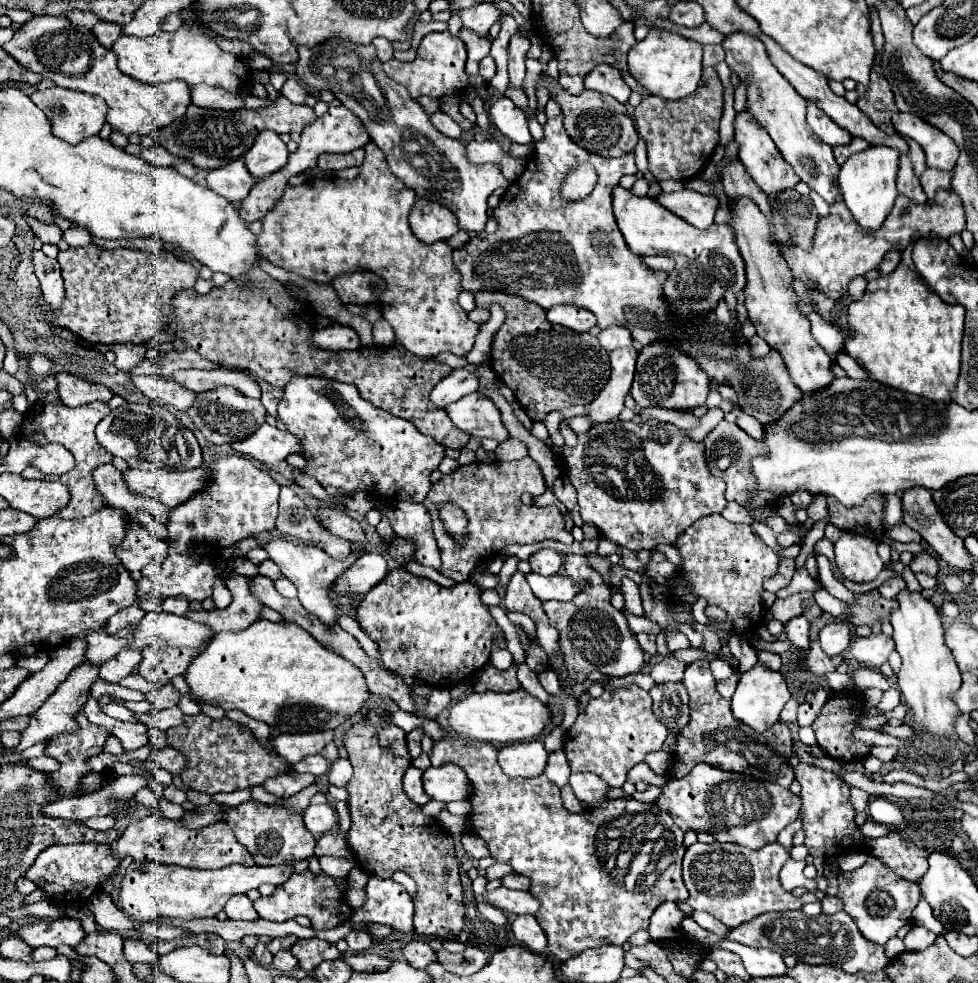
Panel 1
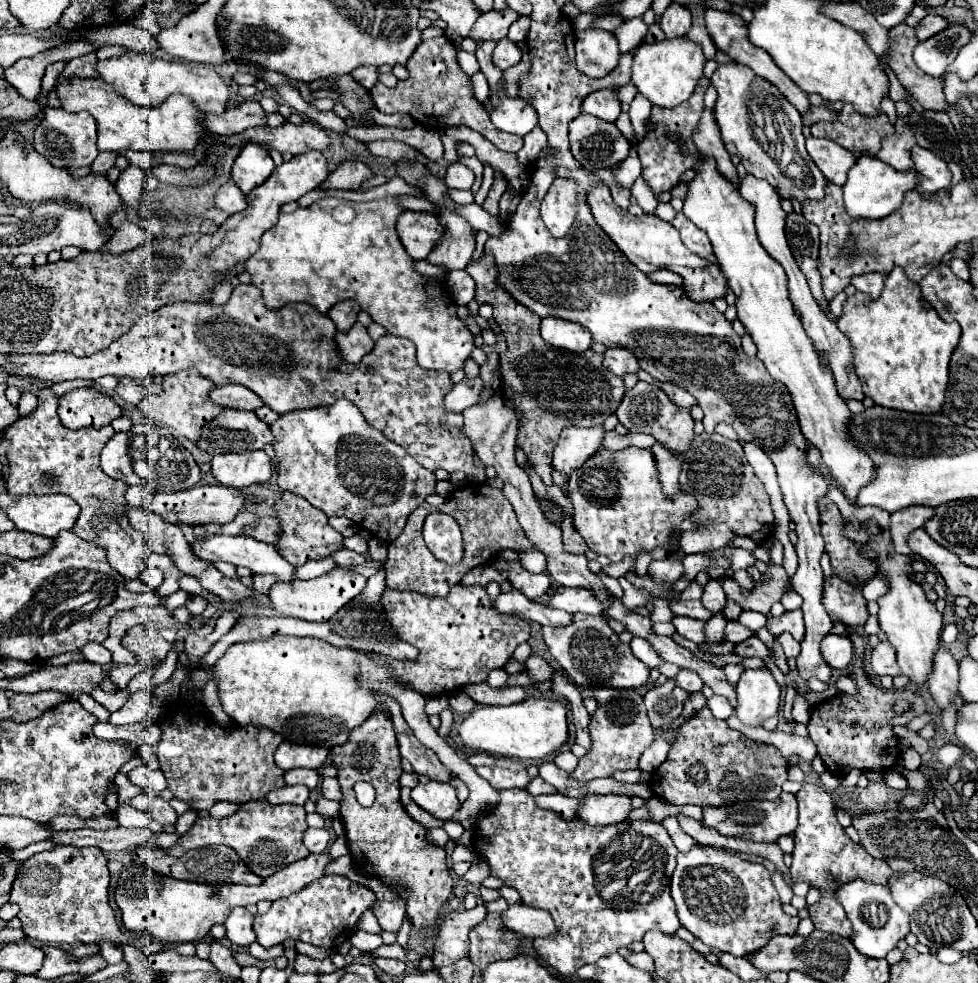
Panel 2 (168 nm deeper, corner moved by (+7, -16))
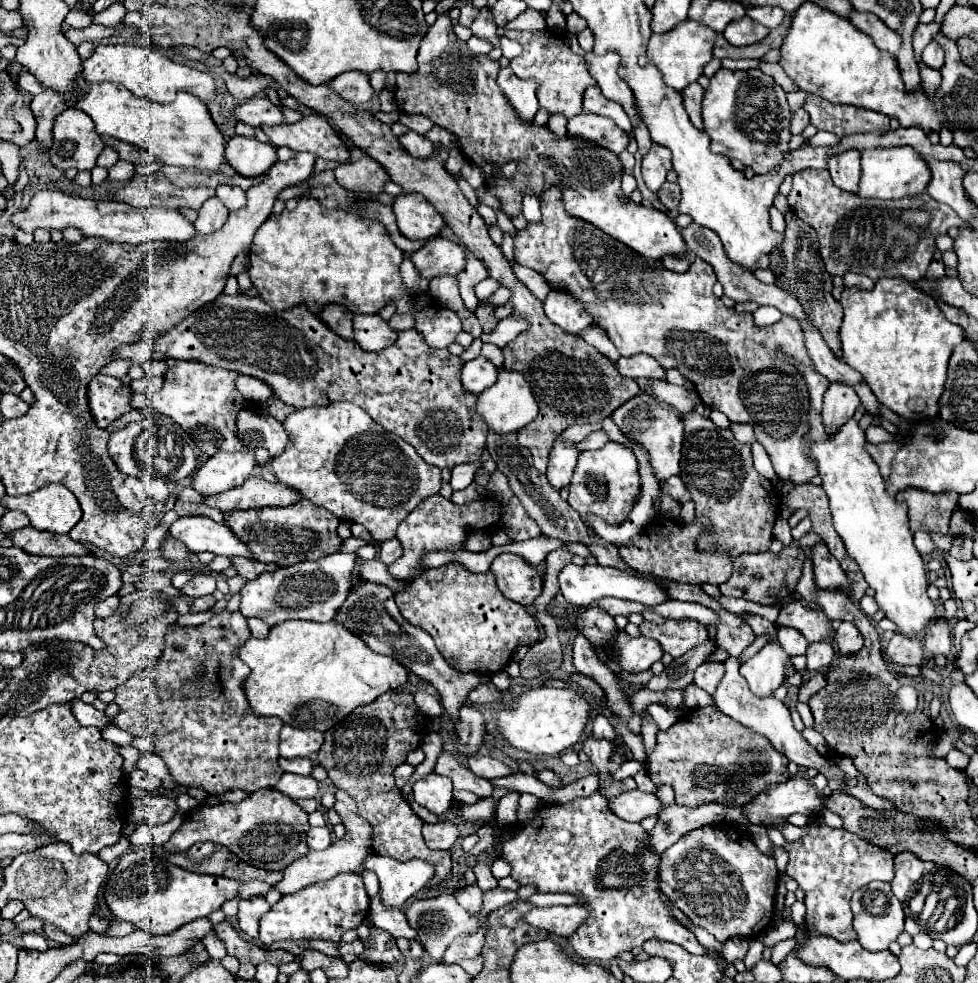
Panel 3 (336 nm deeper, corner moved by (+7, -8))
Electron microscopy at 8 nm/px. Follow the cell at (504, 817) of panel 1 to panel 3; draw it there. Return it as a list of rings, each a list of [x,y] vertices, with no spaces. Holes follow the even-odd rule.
[[[599,792],[571,804],[549,804],[541,808],[541,814],[531,824],[517,826],[513,838],[503,842],[501,858],[511,864],[511,876],[521,886],[533,884],[539,892],[567,892],[569,872],[569,894],[583,898],[583,904],[589,908],[589,918],[569,938],[579,958],[609,962],[649,938],[675,942],[689,954],[707,954],[697,938],[659,900],[659,856],[647,852],[647,832],[641,824],[619,820]],[[620,834],[633,834],[636,838],[632,840],[631,836],[633,848],[620,846]],[[605,874],[627,874],[627,882],[621,888],[607,888],[603,884]]]

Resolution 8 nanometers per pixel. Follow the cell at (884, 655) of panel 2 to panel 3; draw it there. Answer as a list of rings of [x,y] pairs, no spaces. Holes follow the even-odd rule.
[[[895,632],[895,636],[887,642],[885,658],[899,666],[919,666],[923,662],[923,642],[919,638],[907,638]]]

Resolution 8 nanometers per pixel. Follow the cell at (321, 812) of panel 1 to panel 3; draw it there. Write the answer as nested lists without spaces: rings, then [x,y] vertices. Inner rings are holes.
[[[327,826],[321,828],[311,828],[307,834],[307,844],[311,850],[325,850],[333,842],[331,830]]]

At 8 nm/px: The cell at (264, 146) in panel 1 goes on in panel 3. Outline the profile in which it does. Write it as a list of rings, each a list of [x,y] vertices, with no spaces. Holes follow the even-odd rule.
[[[233,136],[225,144],[227,162],[247,178],[265,174],[277,162],[277,150],[271,144],[263,144],[257,138]]]

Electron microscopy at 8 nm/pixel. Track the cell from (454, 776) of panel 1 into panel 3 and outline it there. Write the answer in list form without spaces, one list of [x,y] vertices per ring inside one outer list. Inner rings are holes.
[[[429,774],[413,784],[413,798],[417,804],[425,806],[433,814],[443,814],[449,810],[453,800],[453,786],[447,776]]]

